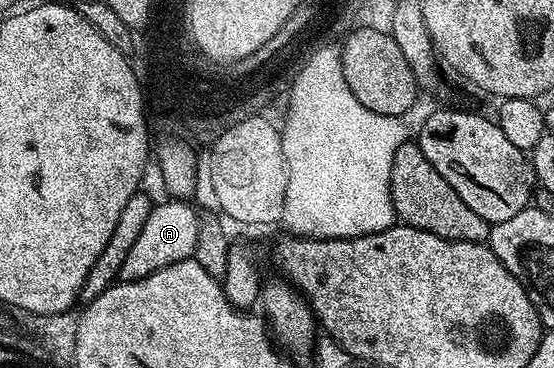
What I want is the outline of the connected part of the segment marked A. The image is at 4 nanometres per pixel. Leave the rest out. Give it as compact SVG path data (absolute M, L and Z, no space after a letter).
M185 200L165 201L154 205L147 224L143 224L143 232L139 232L135 244L125 253L120 281L143 280L143 276L151 276L151 272L159 272L159 268L167 268L167 264L179 264L179 260L193 257L199 233L198 211L193 211Z

